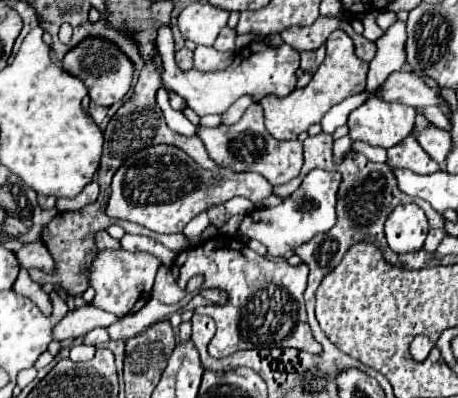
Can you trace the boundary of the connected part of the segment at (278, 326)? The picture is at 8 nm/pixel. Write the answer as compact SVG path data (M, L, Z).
M217 236L211 238L207 242L201 242L197 246L191 246L187 250L183 250L173 264L173 270L177 270L177 284L185 290L187 280L191 280L197 274L205 276L205 284L203 288L221 288L229 294L229 302L223 306L203 306L195 312L199 314L207 314L215 320L217 324L217 332L213 336L213 340L209 342L209 354L213 358L227 358L231 354L235 354L237 350L249 350L249 348L299 348L299 350L307 350L313 354L321 352L321 344L313 338L311 328L307 324L307 314L305 314L305 302L303 302L303 292L307 288L307 274L309 268L305 264L299 266L291 266L285 260L269 260L259 256L257 252L253 252L251 248L247 248L245 244L241 244L235 238L227 238L227 236Z

